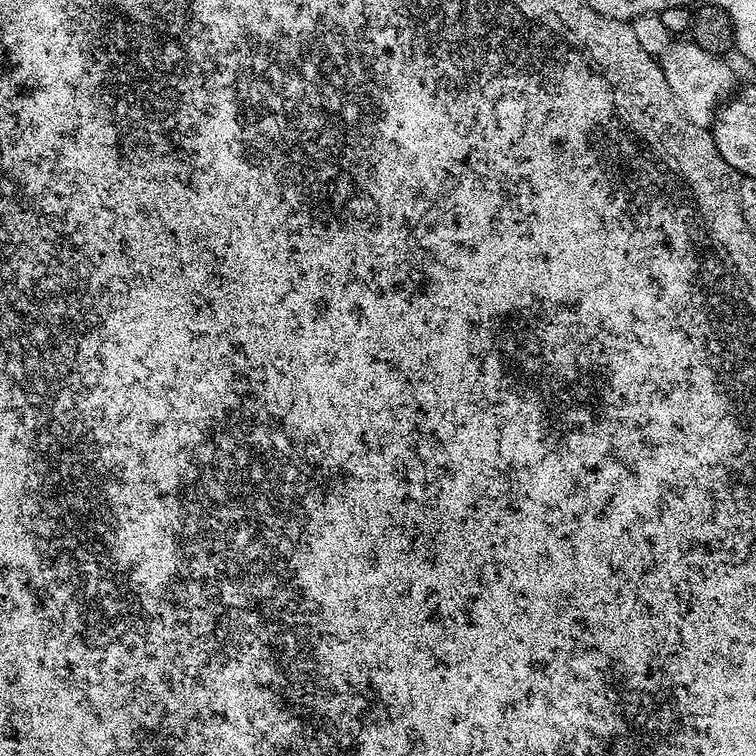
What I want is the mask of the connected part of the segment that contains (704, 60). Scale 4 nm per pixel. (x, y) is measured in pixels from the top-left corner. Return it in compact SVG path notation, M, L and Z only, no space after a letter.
M684 38L669 44L668 48L658 56L658 59L660 69L664 71L666 86L670 86L670 94L682 110L682 114L700 128L708 128L716 119L722 102L727 101L737 87L736 76L732 73L731 66L727 64L727 59L710 54L706 50L702 50L702 46Z

